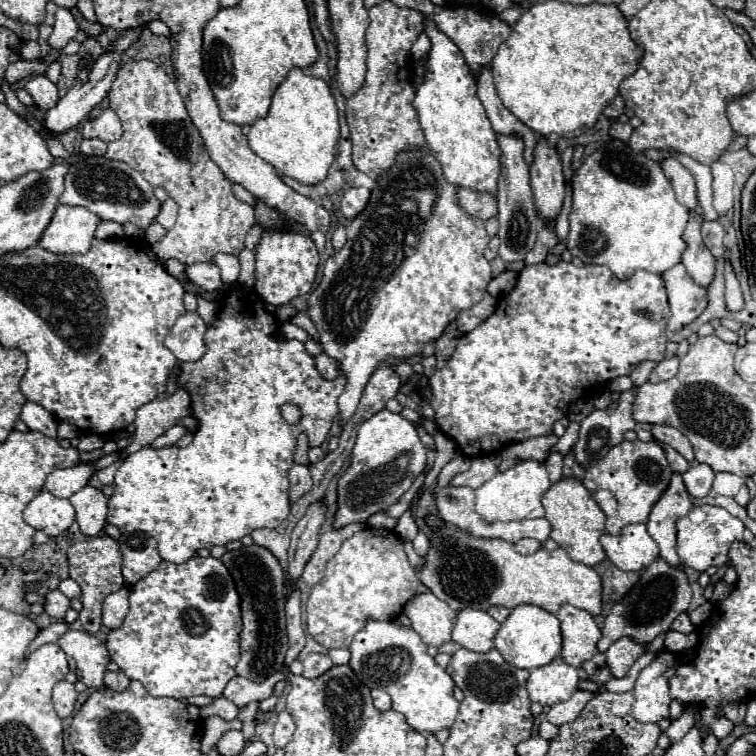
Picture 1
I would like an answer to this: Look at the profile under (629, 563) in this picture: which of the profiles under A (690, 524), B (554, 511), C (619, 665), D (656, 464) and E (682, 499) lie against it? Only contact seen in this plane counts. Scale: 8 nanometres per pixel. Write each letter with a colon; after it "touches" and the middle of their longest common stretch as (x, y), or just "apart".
A: apart
B: touches (601, 545)
C: apart
D: touches (623, 527)
E: touches (652, 538)

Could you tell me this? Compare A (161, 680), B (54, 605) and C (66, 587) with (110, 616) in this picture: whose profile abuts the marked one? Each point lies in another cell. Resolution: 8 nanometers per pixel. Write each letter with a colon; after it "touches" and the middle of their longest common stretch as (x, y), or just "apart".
A: touches (126, 613)
B: apart
C: apart

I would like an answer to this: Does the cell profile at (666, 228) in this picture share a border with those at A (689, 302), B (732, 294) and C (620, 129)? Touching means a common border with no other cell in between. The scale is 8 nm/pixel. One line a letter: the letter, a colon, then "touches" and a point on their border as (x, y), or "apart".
A: touches (670, 267)
B: apart
C: touches (620, 139)

